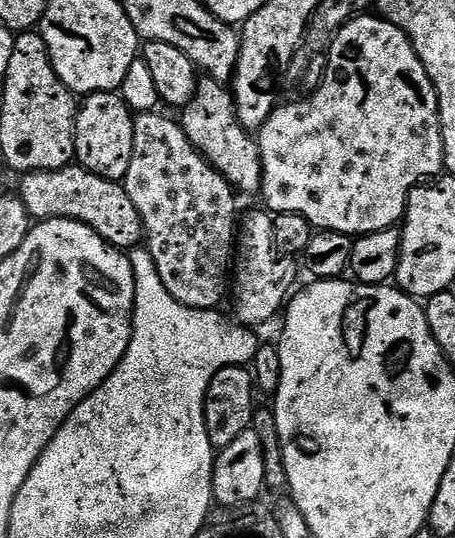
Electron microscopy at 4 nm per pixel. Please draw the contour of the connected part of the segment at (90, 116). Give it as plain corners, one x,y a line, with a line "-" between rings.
97,91
94,95
84,96
77,108
77,120
73,126
75,137
75,159
82,167
113,183
121,183
131,165
131,149
135,149
134,112
121,99
120,94
112,91

